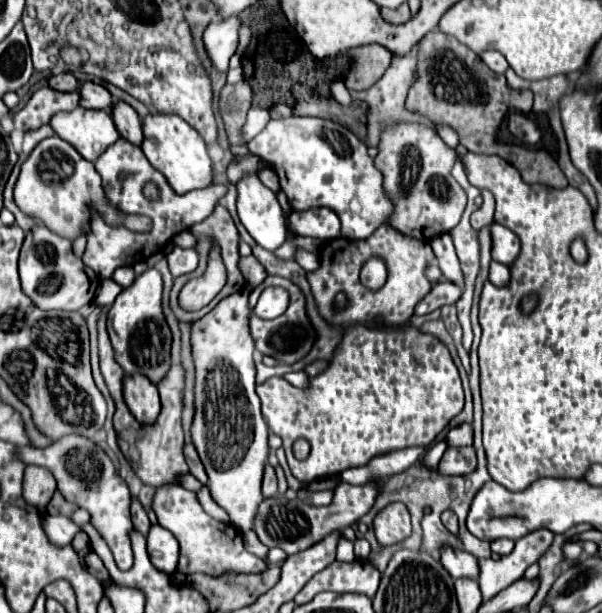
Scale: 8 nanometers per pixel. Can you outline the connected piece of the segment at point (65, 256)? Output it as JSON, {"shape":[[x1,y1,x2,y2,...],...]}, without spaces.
{"shape":[[33,226,25,236,19,256,19,278,23,292,41,310,79,310,81,306,93,302,99,286,95,272,85,268,83,260,75,256,73,242,49,232,45,226]]}

